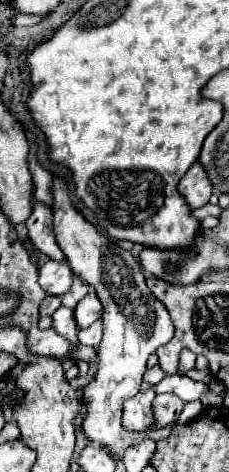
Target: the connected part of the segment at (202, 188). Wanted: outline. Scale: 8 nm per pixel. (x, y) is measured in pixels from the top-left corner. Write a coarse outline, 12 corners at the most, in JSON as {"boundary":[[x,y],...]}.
{"boundary":[[195,163],[179,181],[191,209],[207,205],[211,185],[207,171]]}

